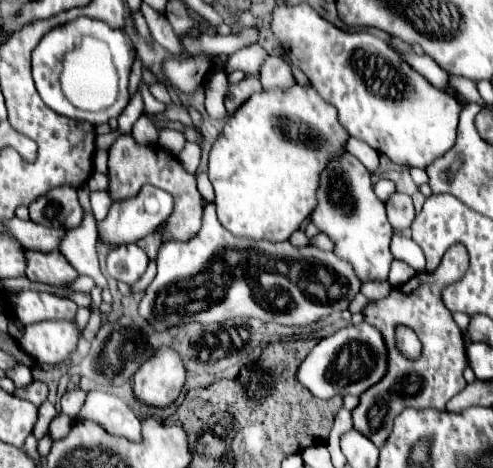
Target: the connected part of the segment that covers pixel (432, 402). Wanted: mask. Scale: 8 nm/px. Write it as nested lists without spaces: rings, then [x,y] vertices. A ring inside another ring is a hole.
[[[455,244],[447,250],[441,264],[433,272],[419,272],[409,282],[399,288],[391,288],[391,292],[381,300],[369,300],[363,308],[365,322],[375,326],[385,340],[387,346],[387,372],[385,376],[365,390],[359,396],[357,408],[351,412],[355,428],[359,428],[365,436],[369,436],[380,449],[385,444],[393,428],[397,414],[401,414],[407,406],[413,408],[437,408],[445,410],[445,404],[461,392],[467,385],[463,370],[468,366],[465,340],[461,328],[453,322],[451,312],[441,300],[441,290],[453,282],[459,282],[469,268],[469,252],[463,244]],[[405,324],[411,326],[421,342],[423,354],[419,360],[407,360],[393,346],[393,326]]]

